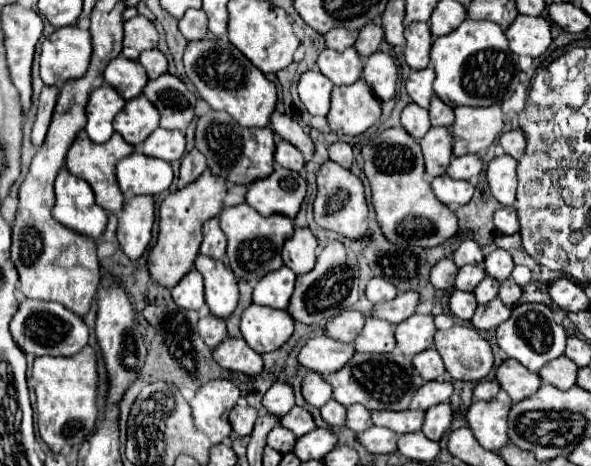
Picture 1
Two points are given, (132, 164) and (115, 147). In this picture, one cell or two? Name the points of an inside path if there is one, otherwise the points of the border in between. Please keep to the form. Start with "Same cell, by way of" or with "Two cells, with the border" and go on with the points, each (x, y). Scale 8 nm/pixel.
Two cells, with the border (125, 201), (115, 177), (115, 167), (123, 157), (134, 153), (135, 149)

